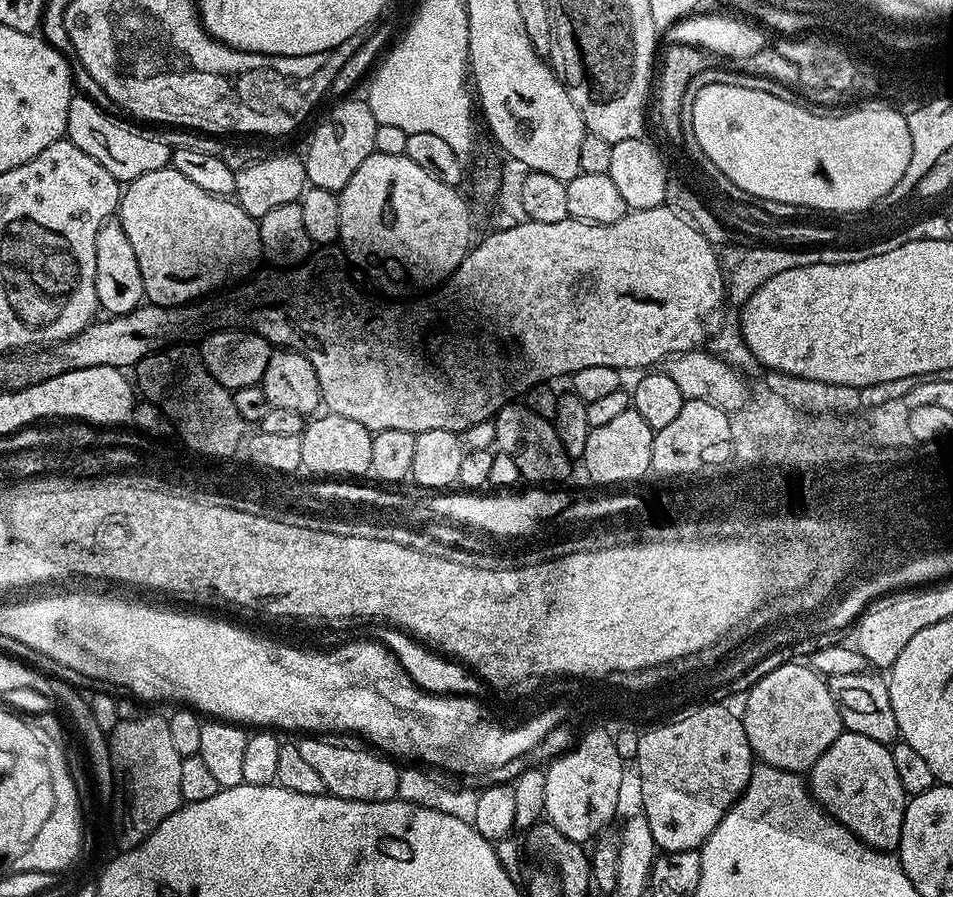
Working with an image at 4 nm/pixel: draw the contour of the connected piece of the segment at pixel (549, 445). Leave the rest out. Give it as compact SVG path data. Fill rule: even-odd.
M509 402L497 411L494 417L496 426L495 447L499 451L510 454L514 458L521 477L528 482L552 482L548 480L560 480L568 472L570 457L564 450L553 421L543 420L538 414L534 414L527 406L515 408L515 403Z

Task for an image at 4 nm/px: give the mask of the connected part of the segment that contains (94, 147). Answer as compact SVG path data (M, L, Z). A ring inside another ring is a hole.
M73 95L70 102L67 139L78 146L78 150L90 154L90 158L94 158L98 166L106 166L106 170L110 170L110 174L118 181L127 182L142 174L150 174L150 170L169 167L172 159L170 144L147 130L152 131L147 127L137 126L131 119L119 120L102 114L102 110L98 110L98 106L94 106L94 102L90 102L85 96Z

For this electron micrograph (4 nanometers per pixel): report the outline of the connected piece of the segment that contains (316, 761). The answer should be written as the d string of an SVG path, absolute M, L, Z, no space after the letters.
M308 734L299 741L299 746L308 764L321 775L322 782L326 782L331 795L362 802L386 802L397 799L400 768L395 759L376 750L367 752L364 748L351 748L348 744L331 744L328 740L331 739Z

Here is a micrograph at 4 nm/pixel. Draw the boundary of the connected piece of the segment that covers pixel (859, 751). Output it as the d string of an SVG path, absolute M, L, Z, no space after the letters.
M847 730L841 731L840 737L825 750L822 758L818 758L818 762L814 762L814 766L807 773L806 783L812 799L832 819L851 830L863 844L869 844L871 848L886 853L899 849L904 808L908 804L909 797L904 791L902 782L898 782L898 773L889 745L874 742L874 738L865 738L863 734L854 734Z

